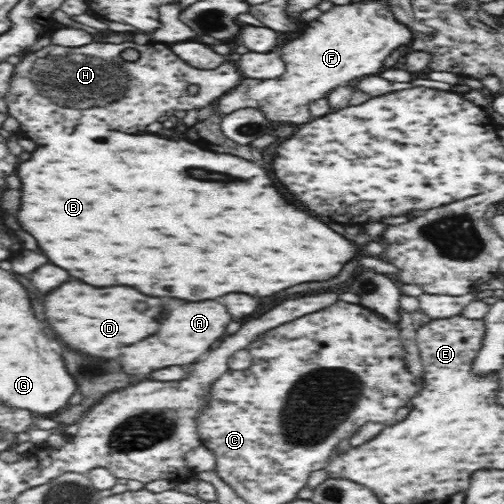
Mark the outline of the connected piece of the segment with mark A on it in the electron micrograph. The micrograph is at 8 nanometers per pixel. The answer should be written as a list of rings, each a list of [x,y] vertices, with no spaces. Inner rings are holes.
[[[166,300],[168,304],[164,306],[164,318],[160,320],[160,328],[154,336],[148,336],[140,340],[138,344],[132,344],[124,348],[124,354],[118,358],[122,370],[130,376],[138,374],[150,374],[158,368],[166,366],[184,366],[184,364],[194,364],[200,354],[204,354],[220,336],[224,336],[226,326],[232,322],[230,316],[226,314],[228,310],[214,302],[184,302],[184,300]]]

